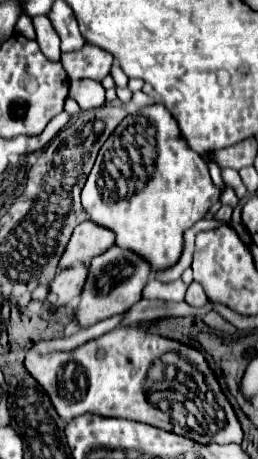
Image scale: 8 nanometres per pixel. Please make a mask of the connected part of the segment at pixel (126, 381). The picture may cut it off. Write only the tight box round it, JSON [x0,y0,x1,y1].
[26,327,242,443]

